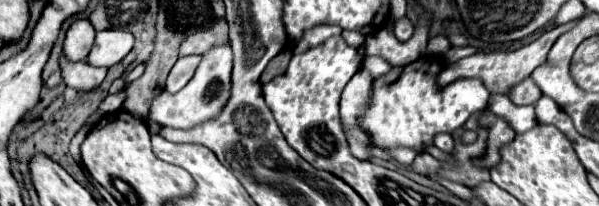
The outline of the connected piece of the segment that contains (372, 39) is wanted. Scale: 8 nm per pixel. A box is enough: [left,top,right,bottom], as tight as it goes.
[365,20,427,64]

